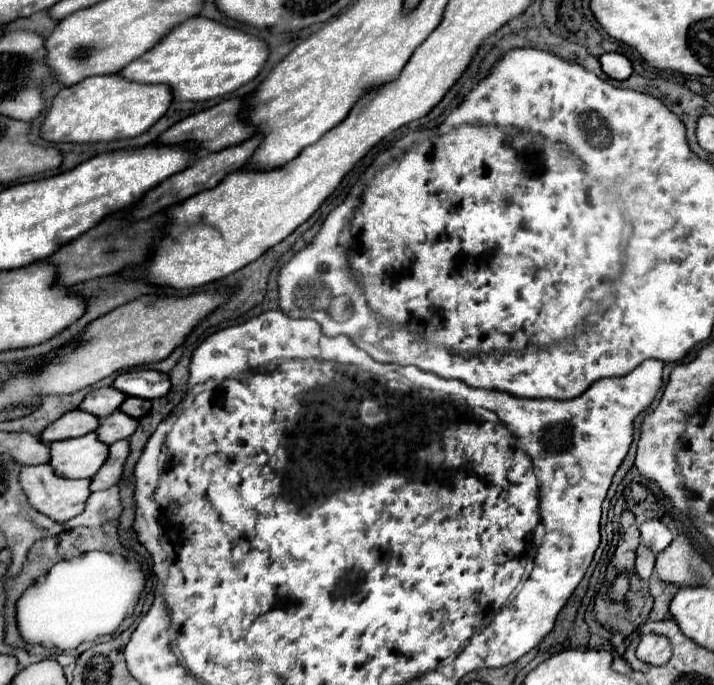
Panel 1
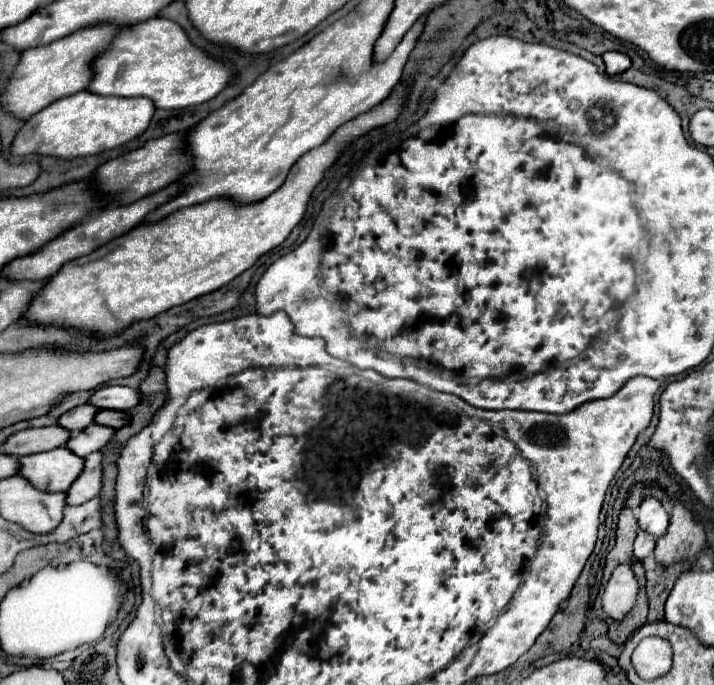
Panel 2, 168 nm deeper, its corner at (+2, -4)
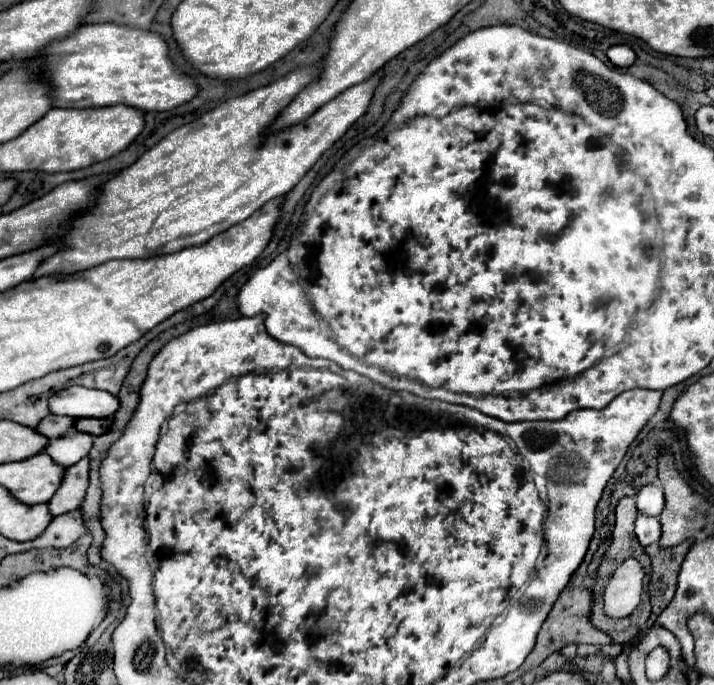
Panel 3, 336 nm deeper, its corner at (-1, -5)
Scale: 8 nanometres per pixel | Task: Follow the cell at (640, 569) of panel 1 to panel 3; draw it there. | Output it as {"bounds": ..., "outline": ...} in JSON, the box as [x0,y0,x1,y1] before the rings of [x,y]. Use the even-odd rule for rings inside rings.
{"bounds":[635,516,661,548],"outline":[[[639,516],[635,522],[635,534],[643,548],[647,548],[649,544],[657,544],[661,538],[659,520],[651,518],[651,516]]]}

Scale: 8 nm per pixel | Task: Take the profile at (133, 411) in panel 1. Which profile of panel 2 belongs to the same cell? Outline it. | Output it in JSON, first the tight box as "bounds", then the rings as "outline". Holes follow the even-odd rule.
{"bounds":[94,411,128,429],"outline":[[[98,411],[94,417],[94,423],[112,427],[112,429],[120,429],[122,425],[126,425],[126,419],[128,415],[124,411]]]}

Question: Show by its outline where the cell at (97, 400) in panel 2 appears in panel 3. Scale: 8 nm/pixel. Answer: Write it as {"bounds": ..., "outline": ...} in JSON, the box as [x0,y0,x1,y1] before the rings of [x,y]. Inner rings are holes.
{"bounds":[49,386,117,418],"outline":[[[69,386],[49,400],[53,414],[71,418],[107,418],[117,412],[117,396],[83,386]]]}

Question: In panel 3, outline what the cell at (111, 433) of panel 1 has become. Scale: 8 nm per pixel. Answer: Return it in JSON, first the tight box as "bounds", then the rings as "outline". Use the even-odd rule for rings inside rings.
{"bounds":[45,430,93,468],"outline":[[[71,430],[69,434],[61,436],[61,438],[51,438],[45,452],[61,466],[69,468],[71,464],[79,462],[81,458],[85,458],[89,454],[89,448],[93,446],[93,436],[89,436],[87,432],[77,432]]]}

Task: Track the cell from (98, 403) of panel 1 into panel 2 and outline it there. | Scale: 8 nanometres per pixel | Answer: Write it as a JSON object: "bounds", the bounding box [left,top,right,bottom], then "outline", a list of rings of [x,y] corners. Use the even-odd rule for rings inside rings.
{"bounds":[58,405,94,433],"outline":[[[80,405],[80,407],[74,407],[70,411],[66,411],[60,419],[58,419],[58,425],[62,429],[68,429],[70,433],[72,431],[82,431],[86,425],[90,425],[94,421],[94,407],[90,405]]]}

